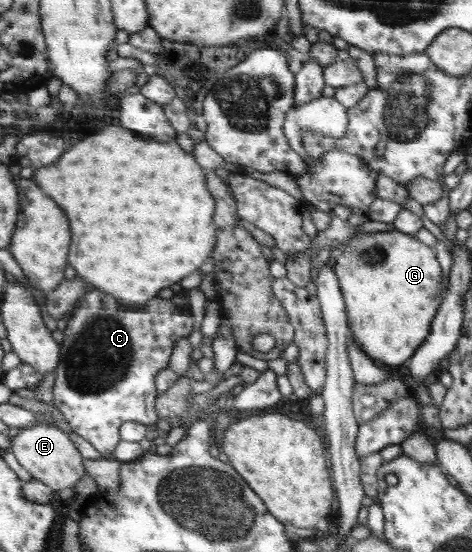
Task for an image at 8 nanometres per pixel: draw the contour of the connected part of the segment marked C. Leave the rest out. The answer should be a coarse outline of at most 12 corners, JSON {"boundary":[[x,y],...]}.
{"boundary":[[78,299],[53,405],[103,457],[152,432],[156,374],[190,333],[171,299]]}

